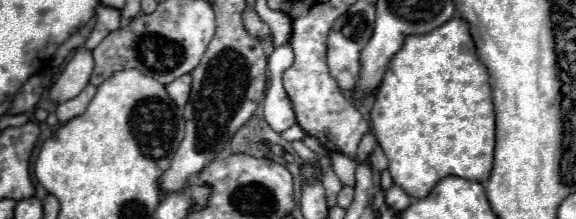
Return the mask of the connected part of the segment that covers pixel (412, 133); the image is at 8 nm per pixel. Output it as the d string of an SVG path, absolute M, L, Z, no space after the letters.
M452 18L430 34L408 36L404 46L392 56L388 70L376 94L370 112L372 132L384 150L390 166L388 172L396 186L408 196L422 200L446 176L460 176L484 184L492 172L494 162L494 106L488 86L488 72L476 56L468 24L462 18Z

